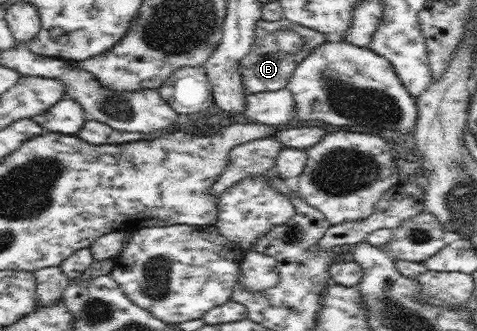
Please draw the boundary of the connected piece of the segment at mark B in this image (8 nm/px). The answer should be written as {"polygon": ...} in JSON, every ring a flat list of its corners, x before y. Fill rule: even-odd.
{"polygon":[[260,18,256,24,255,42,251,44,251,51,239,64,239,73,241,73,241,79,243,79,243,88,245,94,255,94,258,92,275,91,288,86,289,80,293,75,293,72,298,68,298,65,310,56,319,46,325,44,325,35,318,30,295,24,285,18,277,20,275,22,269,22,263,18],[294,29,299,34,299,37,303,39,303,48,297,50,295,54,283,54,279,48,277,48,277,42,275,42,275,36,280,30]]}

